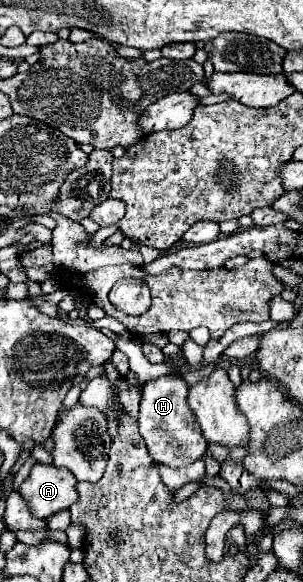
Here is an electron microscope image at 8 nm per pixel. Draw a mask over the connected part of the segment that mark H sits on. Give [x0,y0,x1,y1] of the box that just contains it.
[139,377,207,467]

